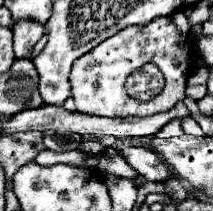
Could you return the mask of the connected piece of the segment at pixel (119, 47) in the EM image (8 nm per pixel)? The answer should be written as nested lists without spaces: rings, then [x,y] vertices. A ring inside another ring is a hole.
[[[157,17],[149,25],[133,25],[125,27],[113,37],[99,43],[87,55],[79,57],[73,63],[69,81],[71,81],[71,95],[75,99],[77,111],[87,115],[101,115],[101,117],[129,117],[129,115],[155,115],[161,111],[171,109],[177,101],[185,97],[185,73],[191,73],[191,63],[195,59],[193,49],[181,49],[177,45],[179,33],[171,17]],[[155,63],[161,73],[165,75],[165,89],[151,101],[135,101],[125,93],[125,79],[131,71],[139,65]]]

